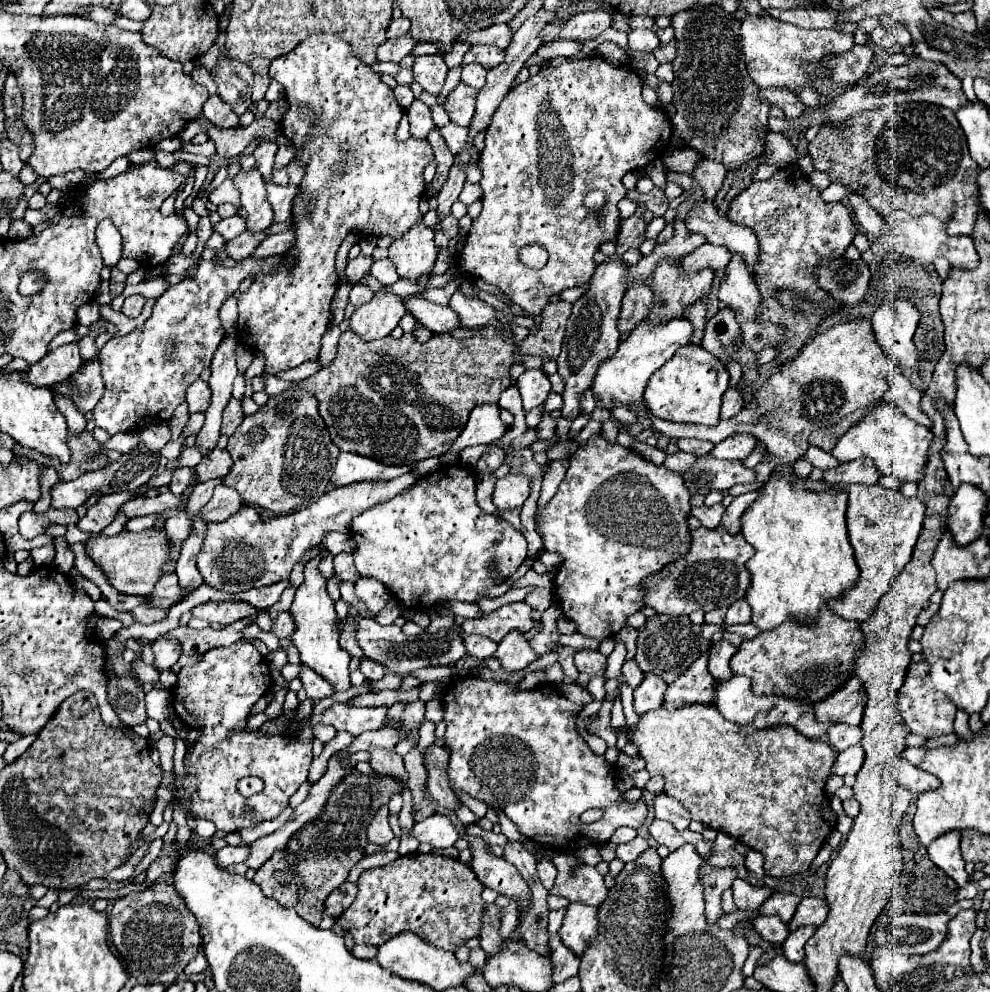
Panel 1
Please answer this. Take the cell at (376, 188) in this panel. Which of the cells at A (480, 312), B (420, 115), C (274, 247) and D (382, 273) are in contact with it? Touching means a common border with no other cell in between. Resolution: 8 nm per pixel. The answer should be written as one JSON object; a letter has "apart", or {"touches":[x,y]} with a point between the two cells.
{"A":"apart","B":{"touches":[418,138]},"C":{"touches":[293,241]},"D":"apart"}

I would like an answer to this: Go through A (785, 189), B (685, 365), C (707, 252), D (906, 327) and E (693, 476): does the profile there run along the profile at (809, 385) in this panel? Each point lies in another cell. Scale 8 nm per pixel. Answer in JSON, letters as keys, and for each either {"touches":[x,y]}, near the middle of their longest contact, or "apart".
{"A":{"touches":[797,353]},"B":{"touches":[676,421]},"C":"apart","D":{"touches":[873,333]},"E":{"touches":[746,483]}}

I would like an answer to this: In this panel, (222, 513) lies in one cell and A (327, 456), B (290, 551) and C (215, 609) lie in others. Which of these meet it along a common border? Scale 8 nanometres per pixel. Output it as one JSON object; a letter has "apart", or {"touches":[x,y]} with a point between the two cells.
{"A":{"touches":[235,491]},"B":{"touches":[228,517]},"C":"apart"}

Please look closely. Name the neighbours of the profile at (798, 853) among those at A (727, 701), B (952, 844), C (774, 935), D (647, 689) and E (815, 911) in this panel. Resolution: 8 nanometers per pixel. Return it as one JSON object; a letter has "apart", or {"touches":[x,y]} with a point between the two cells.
{"A":{"touches":[763,728]},"B":"apart","C":"apart","D":{"touches":[651,710]},"E":"apart"}

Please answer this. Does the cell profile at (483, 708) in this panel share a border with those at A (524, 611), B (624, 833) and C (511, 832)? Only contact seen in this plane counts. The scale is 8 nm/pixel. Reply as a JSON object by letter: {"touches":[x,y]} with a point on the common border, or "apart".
{"A":"apart","B":{"touches":[620,827]},"C":{"touches":[512,821]}}

